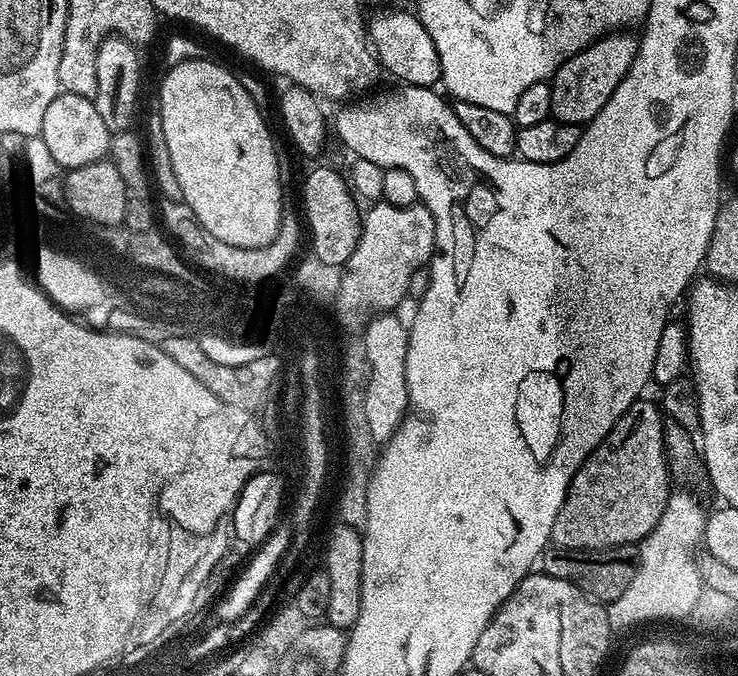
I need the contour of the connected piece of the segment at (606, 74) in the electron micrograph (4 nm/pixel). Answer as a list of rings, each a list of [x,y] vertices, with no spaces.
[[[617,30],[600,37],[595,44],[589,44],[582,49],[574,58],[570,58],[556,71],[550,83],[552,86],[552,116],[567,124],[585,125],[593,120],[606,106],[610,94],[618,90],[618,82],[626,78],[630,66],[636,57],[638,43],[631,31]]]

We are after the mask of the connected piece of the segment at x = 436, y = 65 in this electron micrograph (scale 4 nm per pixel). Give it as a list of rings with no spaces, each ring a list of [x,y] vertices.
[[[415,11],[380,12],[376,17],[367,21],[368,39],[372,51],[380,62],[385,73],[397,76],[399,83],[414,88],[430,88],[440,80],[440,63],[438,50],[434,50],[434,38],[426,34],[420,17]]]

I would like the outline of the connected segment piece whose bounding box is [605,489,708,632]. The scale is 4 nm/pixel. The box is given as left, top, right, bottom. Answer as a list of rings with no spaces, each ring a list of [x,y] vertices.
[[[676,489],[669,493],[662,518],[638,545],[640,558],[636,560],[634,578],[626,590],[605,609],[611,631],[616,632],[650,620],[684,620],[685,612],[690,610],[703,585],[694,551],[691,551],[704,537],[707,513],[707,509],[692,493]]]

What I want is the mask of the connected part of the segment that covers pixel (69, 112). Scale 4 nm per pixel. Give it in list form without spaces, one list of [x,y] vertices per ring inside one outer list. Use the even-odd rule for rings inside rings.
[[[65,91],[50,102],[46,115],[42,117],[39,137],[45,140],[51,157],[64,170],[90,166],[90,162],[103,160],[110,152],[110,133],[106,122],[102,122],[102,114],[98,114],[95,99]]]

